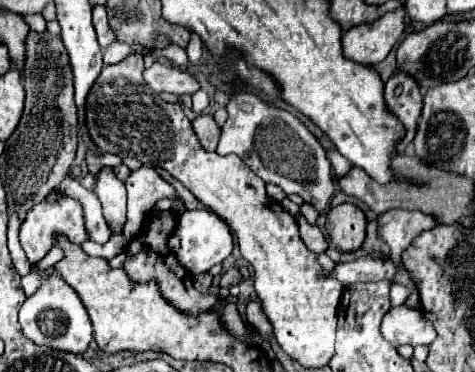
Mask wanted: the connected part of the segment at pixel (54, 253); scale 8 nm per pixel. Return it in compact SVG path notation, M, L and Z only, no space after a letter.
M54 246L50 252L48 252L48 256L44 258L44 260L40 260L38 262L38 268L52 268L56 262L60 262L64 258L64 252L62 252L62 248L58 248L58 246Z

